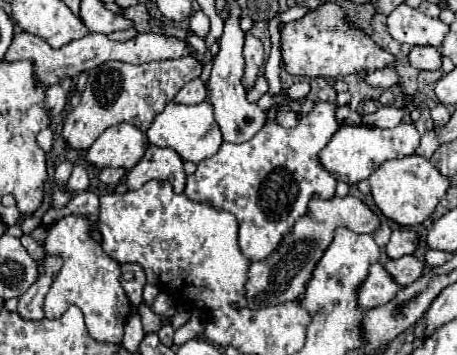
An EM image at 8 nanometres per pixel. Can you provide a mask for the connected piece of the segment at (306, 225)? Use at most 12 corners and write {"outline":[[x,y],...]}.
{"outline":[[313,197],[267,259],[249,267],[247,307],[295,301],[337,227],[373,233],[357,197]]}

